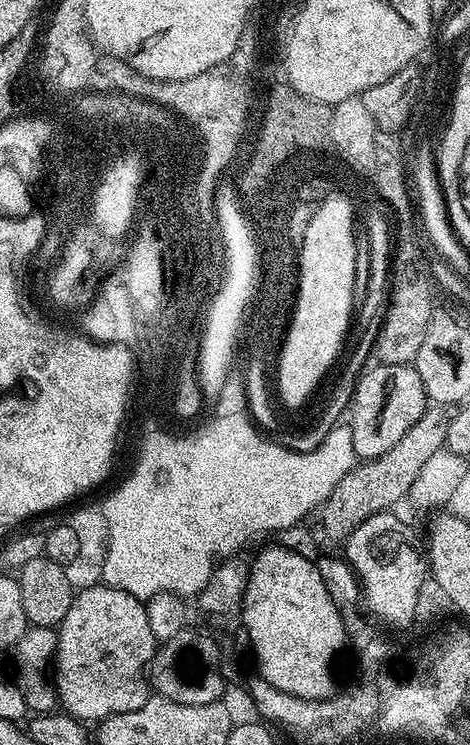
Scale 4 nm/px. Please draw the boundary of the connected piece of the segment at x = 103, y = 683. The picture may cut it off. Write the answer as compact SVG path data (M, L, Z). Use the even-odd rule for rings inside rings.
M97 582L93 588L84 588L72 597L66 618L55 629L56 655L54 657L54 687L59 707L81 722L99 722L114 714L126 714L146 706L150 695L150 681L146 675L152 656L158 647L150 630L145 605L137 596L121 588Z

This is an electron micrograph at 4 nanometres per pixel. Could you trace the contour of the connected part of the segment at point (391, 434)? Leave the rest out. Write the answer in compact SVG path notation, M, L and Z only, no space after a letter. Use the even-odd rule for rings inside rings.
M376 364L360 376L352 396L350 427L354 438L354 450L361 461L373 460L386 454L429 407L428 395L424 392L422 378L412 364Z

